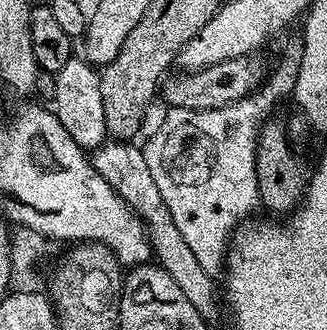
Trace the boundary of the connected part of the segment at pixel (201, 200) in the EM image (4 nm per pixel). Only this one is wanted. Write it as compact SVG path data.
M296 35L294 39L286 40L280 55L274 72L269 72L264 84L249 96L224 107L210 108L208 111L169 108L156 131L142 145L146 164L178 232L194 252L205 273L213 278L223 272L225 254L233 231L252 215L250 213L256 207L259 208L261 197L255 169L258 133L277 105L284 99L289 100L294 94L301 60L304 57L302 37Z

